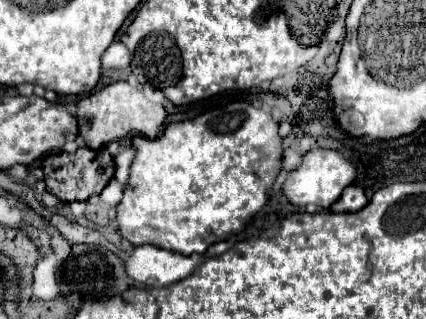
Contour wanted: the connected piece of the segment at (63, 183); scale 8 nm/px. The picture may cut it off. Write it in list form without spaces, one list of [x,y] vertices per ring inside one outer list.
[[[87,146],[79,148],[75,154],[57,152],[43,160],[43,180],[47,186],[47,192],[57,196],[61,202],[75,202],[75,200],[87,200],[93,194],[99,194],[107,182],[115,174],[115,162],[107,148],[91,150]]]

